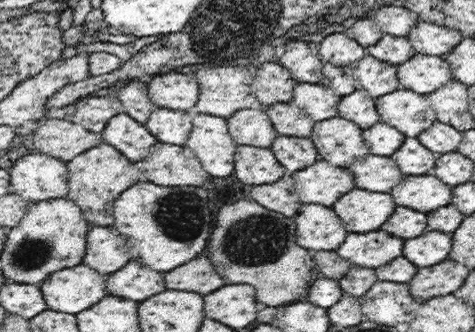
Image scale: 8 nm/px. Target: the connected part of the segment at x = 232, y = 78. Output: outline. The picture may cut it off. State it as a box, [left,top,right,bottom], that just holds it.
[194,66,262,119]

